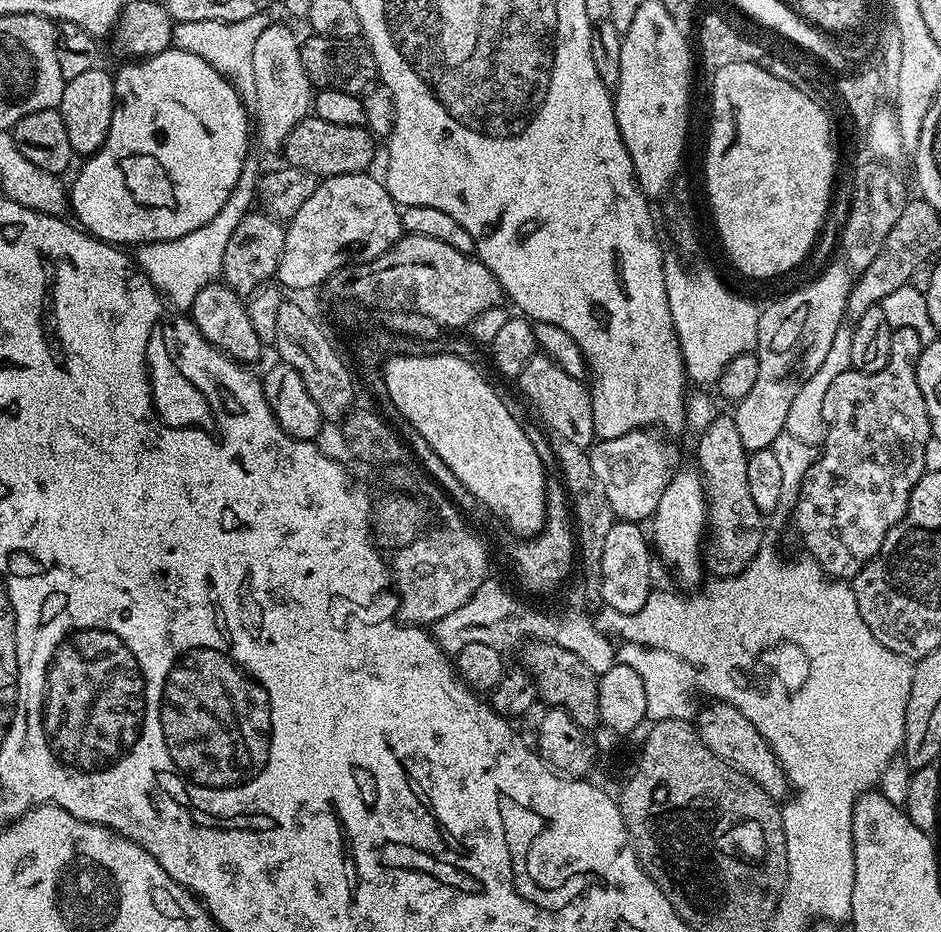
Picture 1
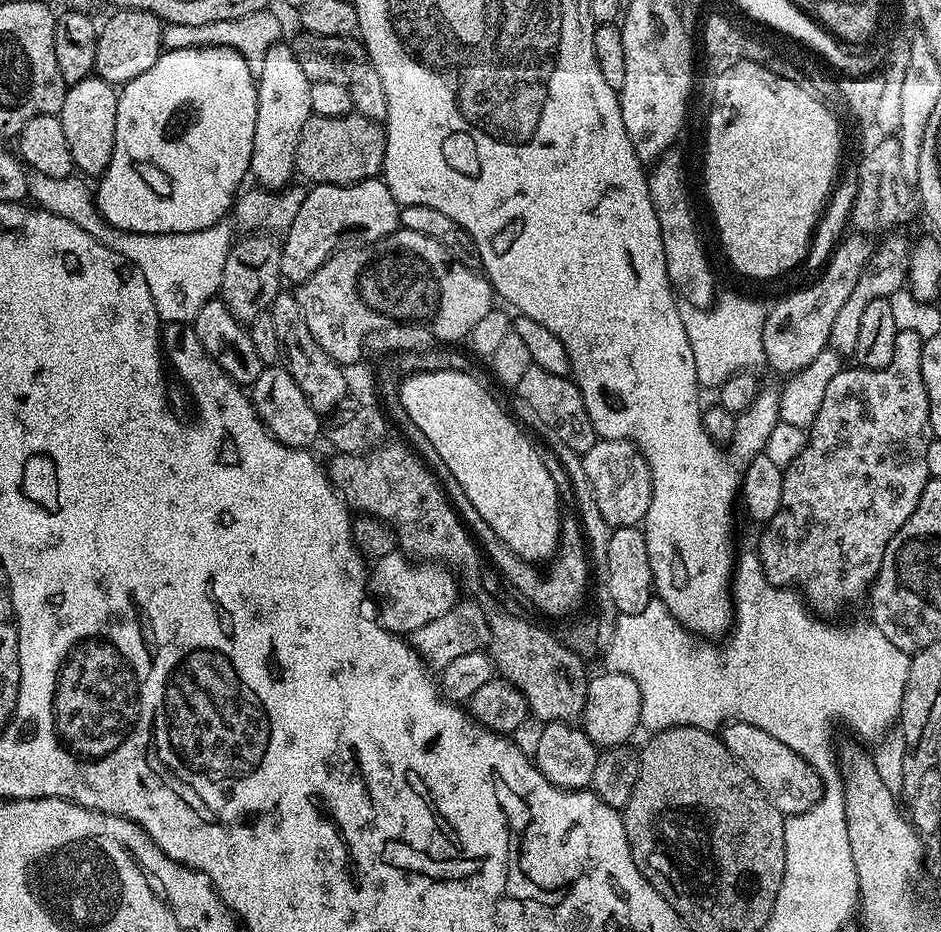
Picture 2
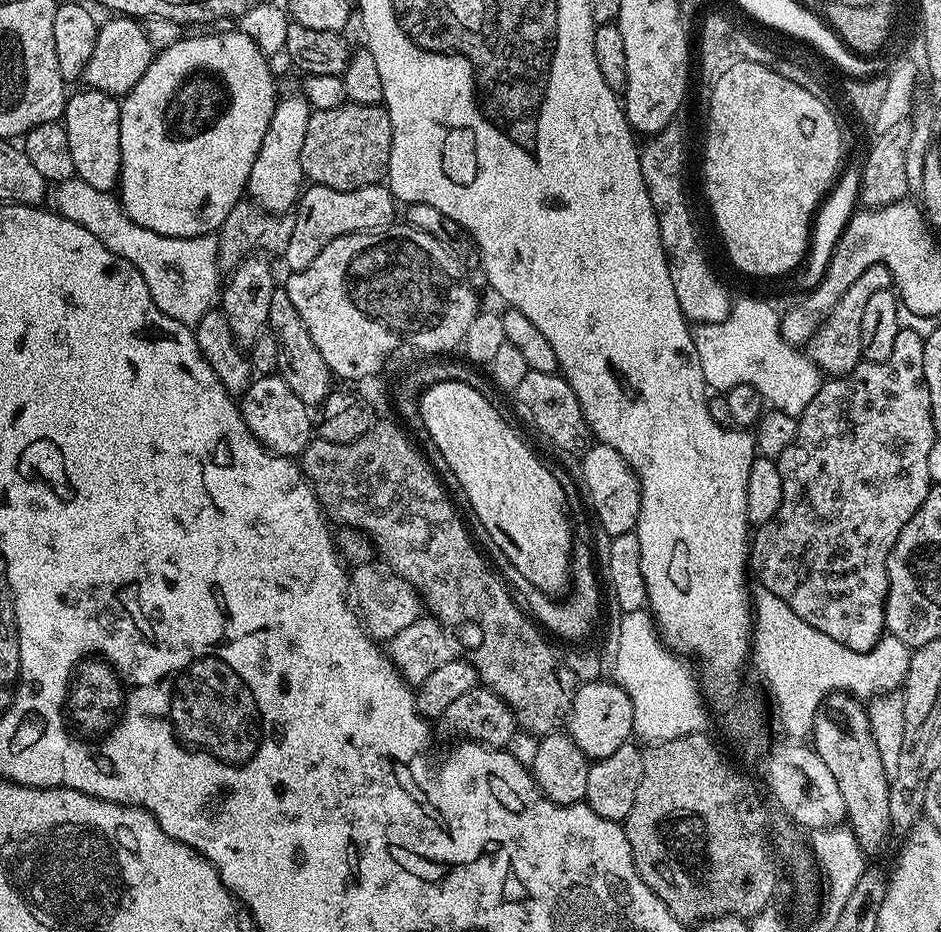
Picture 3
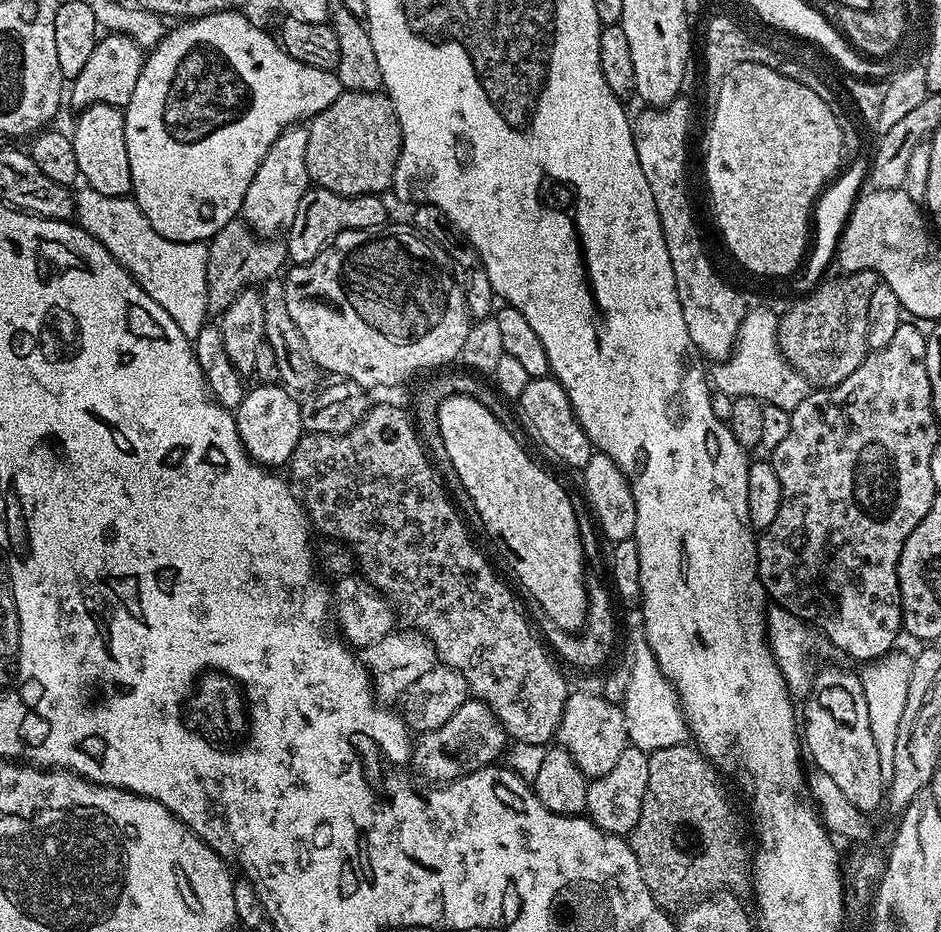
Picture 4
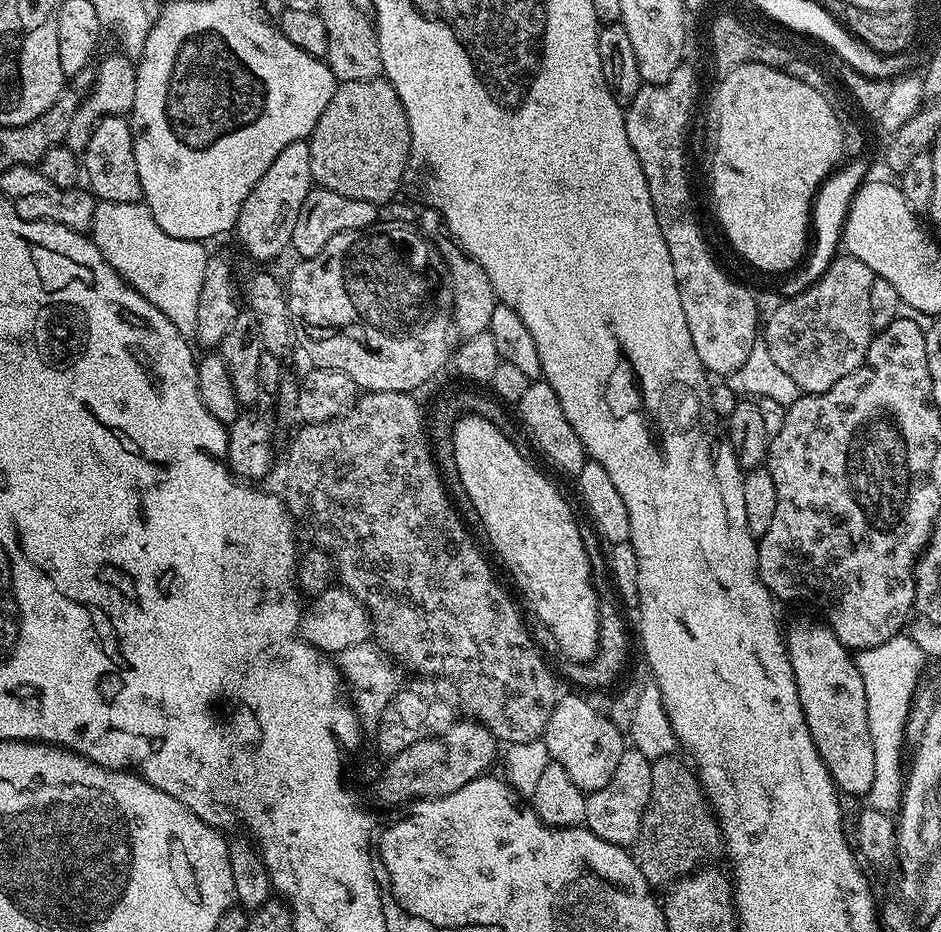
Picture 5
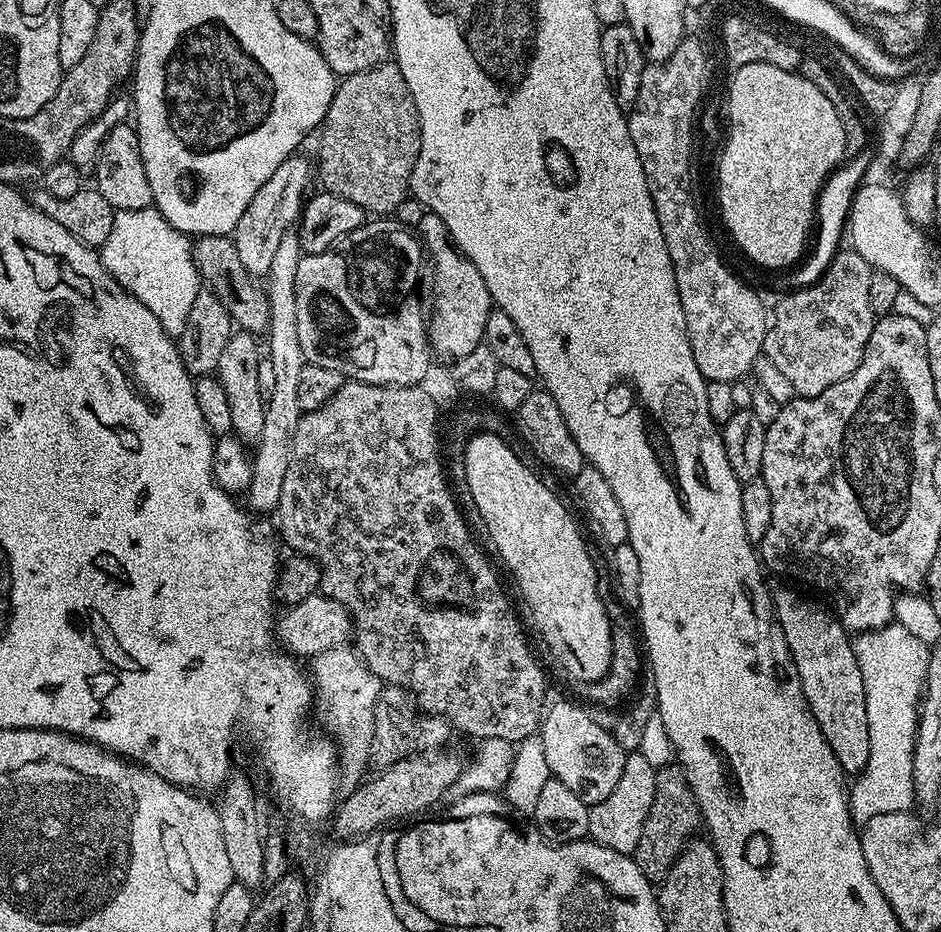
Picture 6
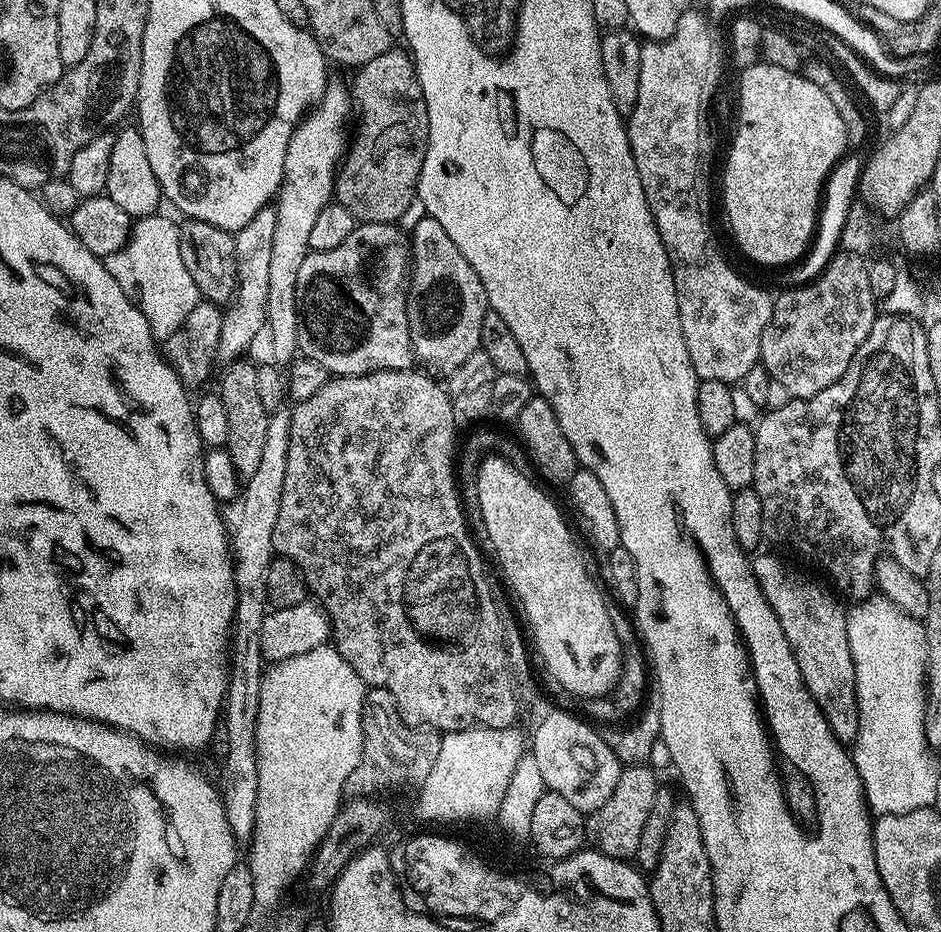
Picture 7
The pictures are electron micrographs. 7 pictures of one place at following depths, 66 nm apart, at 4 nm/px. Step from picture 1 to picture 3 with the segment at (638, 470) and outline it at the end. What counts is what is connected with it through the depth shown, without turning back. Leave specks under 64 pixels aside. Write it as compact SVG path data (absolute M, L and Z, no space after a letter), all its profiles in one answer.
M599 442L584 453L579 461L579 474L584 475L584 488L588 491L588 500L596 511L596 520L600 523L599 531L608 536L617 536L636 531L640 513L640 479L636 471L610 446Z

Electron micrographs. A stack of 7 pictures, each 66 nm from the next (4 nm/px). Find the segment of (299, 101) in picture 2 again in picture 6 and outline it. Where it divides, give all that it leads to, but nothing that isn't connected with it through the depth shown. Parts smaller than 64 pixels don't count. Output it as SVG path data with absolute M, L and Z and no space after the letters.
M294 154L270 174L262 190L250 198L250 206L238 218L238 226L232 231L232 241L236 244L238 258L242 258L242 266L254 278L267 277L274 253L282 242L297 225L306 202L304 191L308 188L308 175L313 175L314 168L308 165L308 160L301 154Z

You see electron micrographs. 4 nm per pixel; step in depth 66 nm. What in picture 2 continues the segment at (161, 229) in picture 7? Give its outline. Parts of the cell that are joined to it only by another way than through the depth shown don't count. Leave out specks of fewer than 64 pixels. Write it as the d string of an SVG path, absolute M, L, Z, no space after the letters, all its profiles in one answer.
M35 174L28 181L28 196L33 200L35 207L44 209L45 212L54 214L58 218L66 218L74 222L86 234L90 234L98 242L102 242L108 248L112 248L122 258L126 258L140 271L142 278L146 278L146 286L150 286L150 298L154 298L154 306L158 310L161 320L168 324L191 325L196 319L198 310L210 299L219 293L222 286L222 270L226 270L226 258L230 254L234 243L234 228L231 223L221 222L210 226L206 230L178 234L177 232L159 232L158 234L142 234L141 232L123 232L104 221L103 216L96 210L94 192L91 187L83 184L83 179L75 175L66 178L50 178L46 174Z

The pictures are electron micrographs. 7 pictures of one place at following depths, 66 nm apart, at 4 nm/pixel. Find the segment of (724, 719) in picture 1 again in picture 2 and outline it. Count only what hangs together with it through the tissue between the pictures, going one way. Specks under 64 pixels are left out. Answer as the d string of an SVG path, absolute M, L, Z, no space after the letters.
M736 720L723 725L722 739L726 750L730 750L730 754L752 775L754 782L758 782L764 793L777 801L788 816L802 814L820 800L822 785L816 769L811 768L796 752L792 752L790 746L778 742L778 738L770 738L766 730L758 730L758 726L744 720Z

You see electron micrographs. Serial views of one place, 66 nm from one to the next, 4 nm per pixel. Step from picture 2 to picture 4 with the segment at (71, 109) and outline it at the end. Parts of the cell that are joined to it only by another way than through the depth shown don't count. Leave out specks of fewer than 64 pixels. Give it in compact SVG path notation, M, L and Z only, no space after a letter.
M89 104L79 113L76 129L71 129L74 155L78 158L80 180L98 194L128 196L132 190L130 158L126 158L124 113L113 104Z

